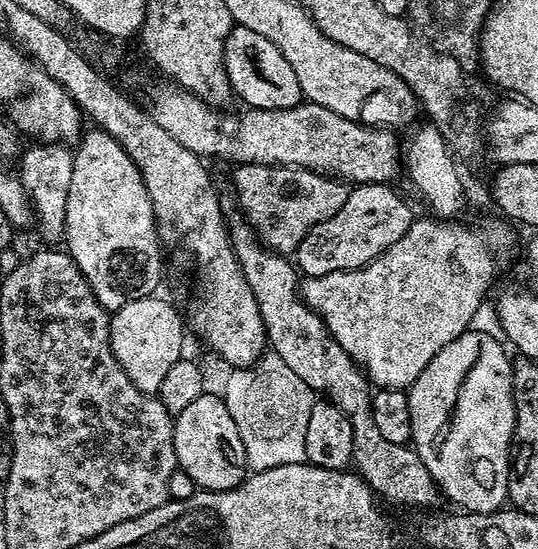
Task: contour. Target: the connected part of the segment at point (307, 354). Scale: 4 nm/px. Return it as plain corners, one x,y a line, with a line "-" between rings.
238,220
231,221
229,225
231,246
241,263
241,271
249,283
249,291
253,291
253,299
257,299
257,311
261,311
261,319
265,323
270,352
276,353
285,362
285,367
292,369
310,389
314,389
316,394
322,395
332,405
336,405
347,416
353,427
354,468
359,476
365,479
365,483
369,483
369,487
375,490
384,502
392,501
395,505
437,504
438,501
441,501
439,487
429,475
425,463
421,463
421,459
415,453
414,448
411,445
389,443
389,439
384,439
380,429
374,425
373,411
371,410
372,386
363,370
341,347
341,343
337,343
337,339
333,339
333,335
327,330
325,323
303,302
301,277
296,266
286,256
272,253
262,241
256,238
254,229
247,224
246,220

